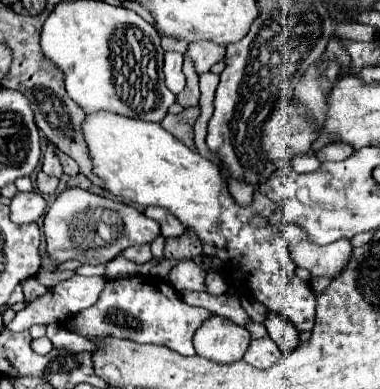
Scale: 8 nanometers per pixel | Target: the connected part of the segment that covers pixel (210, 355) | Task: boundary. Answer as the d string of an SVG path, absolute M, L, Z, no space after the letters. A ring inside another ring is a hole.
M213 315L195 331L193 345L197 355L215 363L235 363L247 351L251 335L231 319Z

